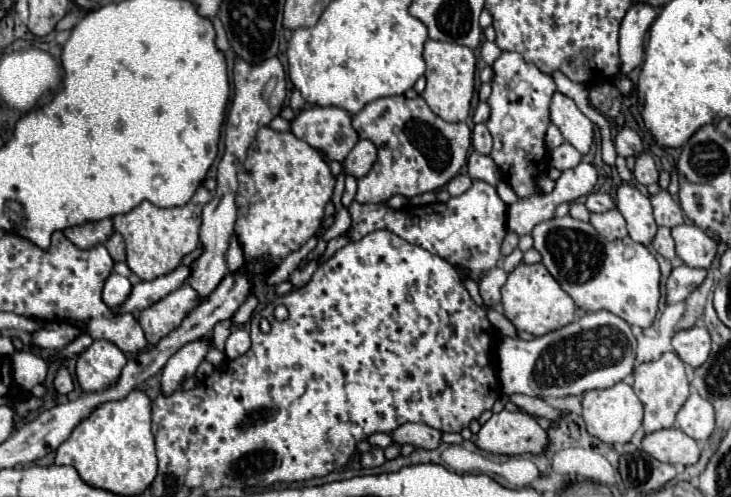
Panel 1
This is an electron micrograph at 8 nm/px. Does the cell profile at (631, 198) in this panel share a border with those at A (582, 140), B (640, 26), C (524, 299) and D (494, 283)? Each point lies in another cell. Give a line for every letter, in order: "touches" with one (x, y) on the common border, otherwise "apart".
A: apart
B: apart
C: apart
D: apart

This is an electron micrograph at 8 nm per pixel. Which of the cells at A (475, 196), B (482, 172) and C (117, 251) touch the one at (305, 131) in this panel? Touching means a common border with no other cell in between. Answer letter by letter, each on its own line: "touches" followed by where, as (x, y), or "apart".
A: apart
B: apart
C: apart

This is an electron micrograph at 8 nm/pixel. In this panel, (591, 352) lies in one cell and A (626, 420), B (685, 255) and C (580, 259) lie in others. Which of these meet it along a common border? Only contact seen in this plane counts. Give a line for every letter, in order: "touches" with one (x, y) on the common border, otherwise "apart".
A: touches (602, 388)
B: apart
C: touches (619, 317)

